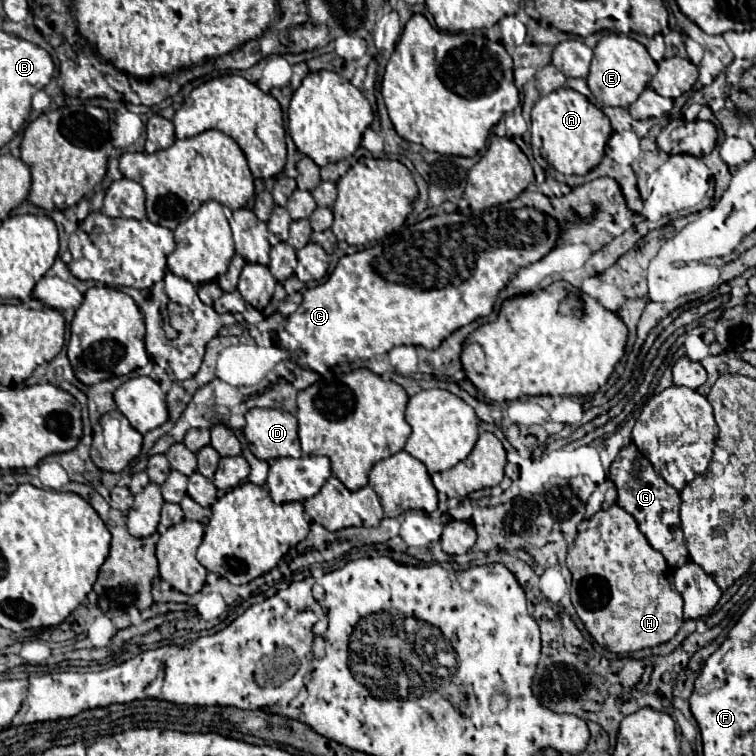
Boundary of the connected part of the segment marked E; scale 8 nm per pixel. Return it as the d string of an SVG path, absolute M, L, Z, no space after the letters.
M610 32L604 34L594 48L594 58L586 82L598 104L628 108L646 90L654 74L656 74L656 62L642 44L626 34Z

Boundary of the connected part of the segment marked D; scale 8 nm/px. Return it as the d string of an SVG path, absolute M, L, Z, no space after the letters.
M252 408L250 412L246 412L244 436L250 442L250 452L260 460L302 456L298 422L286 410Z

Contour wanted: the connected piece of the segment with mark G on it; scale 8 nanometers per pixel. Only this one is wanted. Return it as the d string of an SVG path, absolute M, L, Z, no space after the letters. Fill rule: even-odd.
M634 442L618 452L616 460L610 466L610 480L618 488L616 502L636 518L638 528L648 538L650 546L664 554L668 566L678 568L678 566L686 564L688 550L684 544L684 536L682 536L682 528L680 528L680 512L678 512L680 492L676 488L670 488L670 484L666 484L666 480L662 480L662 476L658 476L658 472L654 472L654 466L650 464L650 460L646 460L646 456L642 456L642 452L638 452Z

